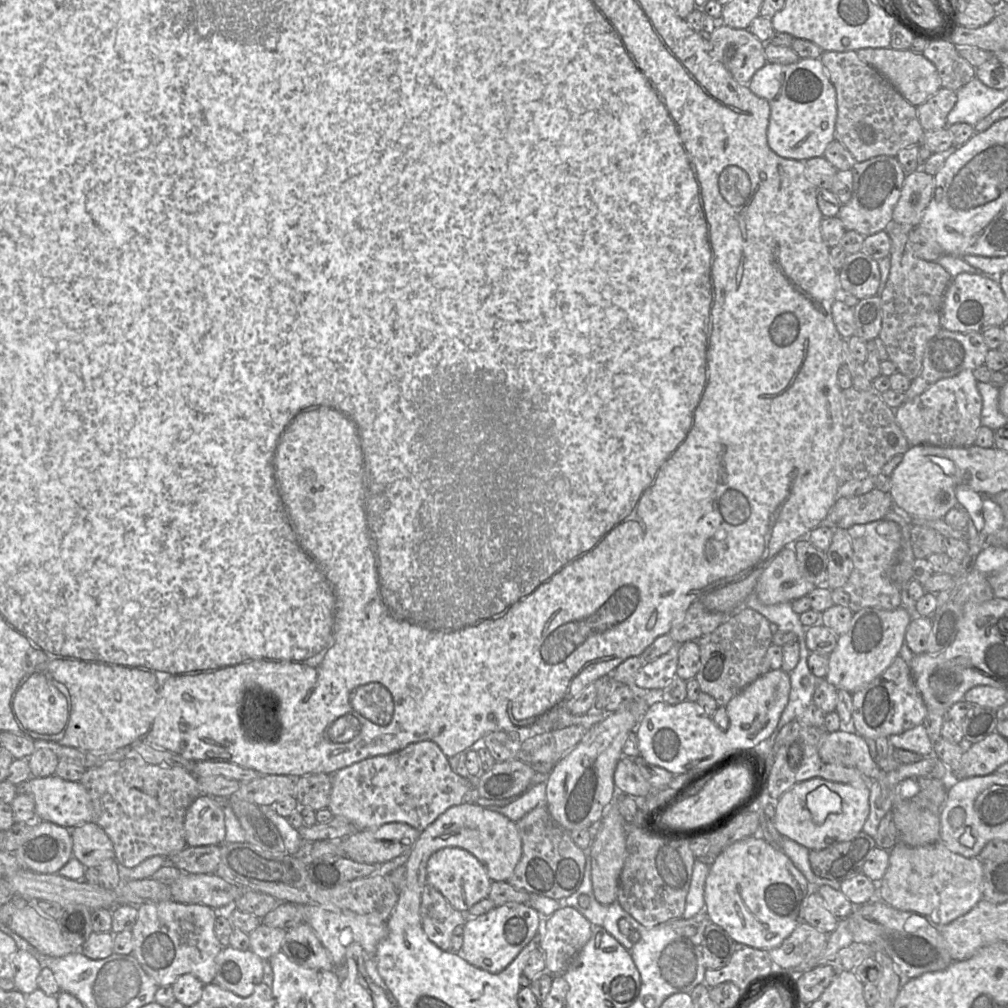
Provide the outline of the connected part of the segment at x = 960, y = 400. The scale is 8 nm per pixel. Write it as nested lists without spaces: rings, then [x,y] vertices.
[[[964,370],[959,374],[940,379],[922,394],[904,402],[895,409],[895,419],[910,446],[931,445],[937,447],[968,447],[975,443],[981,425],[982,397],[977,389],[973,372]]]

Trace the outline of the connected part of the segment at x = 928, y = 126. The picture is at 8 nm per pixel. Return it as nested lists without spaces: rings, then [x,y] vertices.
[[[941,87],[924,103],[916,106],[917,117],[924,131],[946,128],[947,116],[956,101],[956,91]]]

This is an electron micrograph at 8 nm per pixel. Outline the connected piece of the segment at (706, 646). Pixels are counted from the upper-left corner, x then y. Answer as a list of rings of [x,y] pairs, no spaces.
[[[747,606],[734,611],[726,622],[697,640],[700,668],[695,679],[701,691],[712,696],[719,707],[725,707],[736,694],[771,670],[766,654],[772,637],[770,622],[762,614]]]

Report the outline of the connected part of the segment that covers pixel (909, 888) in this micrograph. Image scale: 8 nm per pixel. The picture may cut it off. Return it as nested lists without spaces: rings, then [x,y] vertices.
[[[898,841],[889,851],[889,864],[878,883],[877,898],[897,910],[923,916],[935,927],[943,927],[969,912],[983,898],[982,862],[979,857],[966,858],[950,851],[941,841],[917,847]]]

